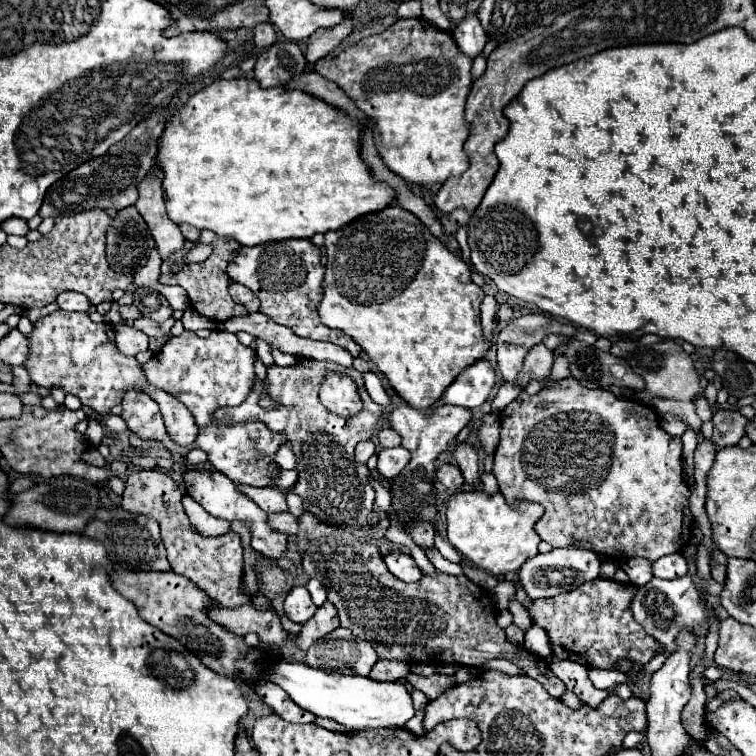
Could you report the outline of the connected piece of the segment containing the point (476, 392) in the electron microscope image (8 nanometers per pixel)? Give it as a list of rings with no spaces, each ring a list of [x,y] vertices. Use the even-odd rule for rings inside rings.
[[[481,359],[469,369],[465,369],[432,407],[445,404],[461,405],[469,409],[479,407],[489,399],[495,385],[497,385],[497,377],[493,367],[489,365],[489,361]]]

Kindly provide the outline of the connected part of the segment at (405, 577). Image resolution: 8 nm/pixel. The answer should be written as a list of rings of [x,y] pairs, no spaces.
[[[389,551],[383,557],[387,569],[401,581],[405,583],[417,583],[421,579],[421,569],[417,567],[417,563],[413,561],[413,557],[409,553],[403,551]]]

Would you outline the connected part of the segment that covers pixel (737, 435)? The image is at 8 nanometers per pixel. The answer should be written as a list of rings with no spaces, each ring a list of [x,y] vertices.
[[[721,409],[721,411],[715,413],[713,425],[715,425],[715,429],[713,429],[711,443],[717,449],[723,449],[723,447],[729,447],[729,445],[737,445],[739,443],[739,439],[745,435],[747,419],[741,417],[737,411]]]

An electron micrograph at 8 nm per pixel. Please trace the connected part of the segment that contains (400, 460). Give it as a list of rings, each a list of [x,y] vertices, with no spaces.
[[[393,447],[393,449],[381,449],[379,453],[379,461],[377,461],[377,471],[385,477],[385,479],[395,479],[405,465],[409,463],[411,455],[405,447]]]

